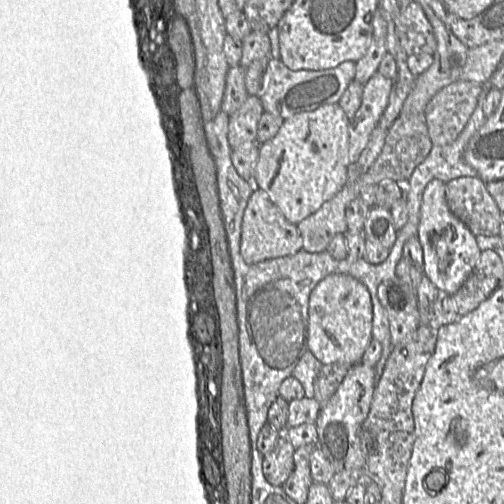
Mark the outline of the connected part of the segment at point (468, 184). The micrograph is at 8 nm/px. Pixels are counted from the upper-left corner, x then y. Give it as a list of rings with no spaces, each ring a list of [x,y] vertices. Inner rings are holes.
[[[459,177],[446,183],[447,206],[475,236],[500,235],[500,210],[486,189],[486,183],[477,177]]]

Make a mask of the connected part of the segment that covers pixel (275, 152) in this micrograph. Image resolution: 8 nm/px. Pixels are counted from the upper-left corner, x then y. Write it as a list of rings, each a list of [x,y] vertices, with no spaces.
[[[337,103],[326,104],[286,118],[277,134],[259,146],[254,181],[266,192],[285,218],[298,224],[332,199],[347,183],[350,119]]]

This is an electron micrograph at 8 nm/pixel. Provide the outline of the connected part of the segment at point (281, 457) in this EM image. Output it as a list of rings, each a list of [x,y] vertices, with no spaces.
[[[304,423],[281,432],[275,448],[264,455],[262,468],[266,480],[273,486],[282,488],[294,470],[294,452],[297,448],[316,444],[315,423]]]

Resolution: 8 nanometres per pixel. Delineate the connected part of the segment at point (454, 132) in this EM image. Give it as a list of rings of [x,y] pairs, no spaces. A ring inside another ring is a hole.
[[[460,79],[432,97],[424,118],[433,146],[450,144],[458,137],[474,113],[482,90],[482,84]]]

